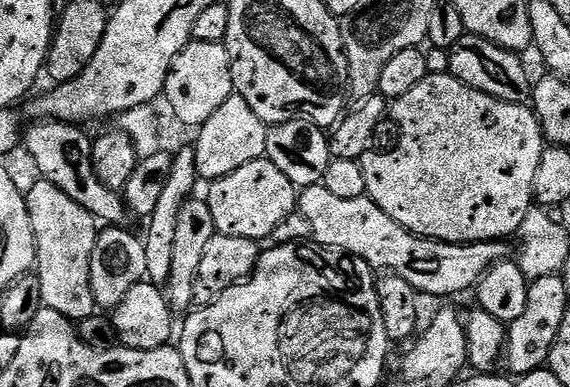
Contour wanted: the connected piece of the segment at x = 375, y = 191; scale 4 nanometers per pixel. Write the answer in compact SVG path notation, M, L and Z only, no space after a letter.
M450 72L428 73L413 91L401 95L398 99L390 102L389 117L395 120L395 125L399 128L399 146L392 153L375 153L369 151L363 158L361 164L365 171L366 196L370 197L385 215L389 215L401 227L405 227L410 233L416 233L419 237L427 237L430 241L447 241L451 245L470 245L472 241L497 241L507 239L518 234L521 223L525 215L533 207L533 179L537 179L537 163L541 163L541 155L545 148L545 138L543 128L539 125L539 116L535 114L534 108L530 104L509 103L489 95L485 91L477 91L465 83L452 77Z

